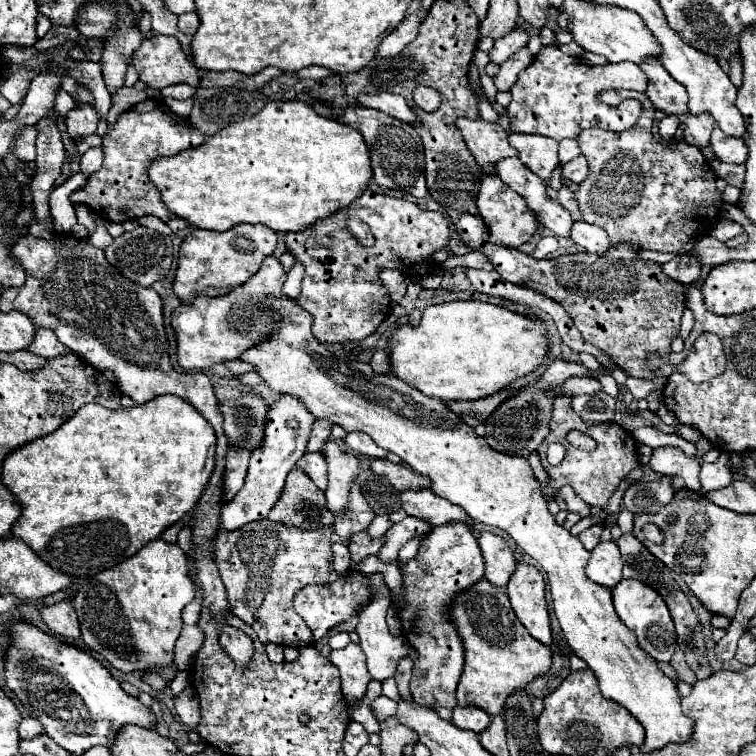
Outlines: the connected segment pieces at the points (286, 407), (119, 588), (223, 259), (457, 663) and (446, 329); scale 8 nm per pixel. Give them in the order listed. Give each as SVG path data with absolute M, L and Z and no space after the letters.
M281 395L281 399L269 407L263 441L261 441L261 447L257 447L251 455L245 485L237 493L237 497L233 497L233 501L229 501L229 505L225 505L225 509L221 509L223 531L241 529L251 521L267 517L267 513L277 503L277 499L283 491L287 473L295 467L299 457L305 453L313 421L315 421L315 417L293 397Z
M153 539L139 549L131 559L95 575L85 583L73 597L73 605L81 623L81 637L85 645L101 653L115 669L125 673L131 671L149 671L151 667L163 667L173 661L173 647L181 633L183 621L181 611L195 597L195 585L189 577L187 555L175 543L163 539Z
M243 223L223 233L193 229L179 247L179 265L173 279L173 291L183 303L191 303L201 293L225 295L255 275L263 259L275 251L275 245L277 233L263 225Z
M465 523L441 525L431 529L421 539L419 551L403 567L403 583L407 591L407 605L399 609L399 619L403 623L403 635L417 649L419 658L414 664L410 681L413 699L427 707L449 707L457 705L455 689L463 671L463 643L451 625L447 609L451 599L471 587L483 577L483 555L473 531Z
M481 301L429 305L419 325L401 325L389 339L393 373L421 393L443 401L489 397L517 377L531 373L547 351L545 325L541 321L531 321L505 307Z

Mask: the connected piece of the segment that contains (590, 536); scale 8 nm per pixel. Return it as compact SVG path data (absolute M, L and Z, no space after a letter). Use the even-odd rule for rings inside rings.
M595 523L593 527L589 527L589 529L585 529L585 531L579 533L579 539L581 539L581 543L583 543L583 547L587 551L591 551L599 543L601 531L603 531L603 523Z

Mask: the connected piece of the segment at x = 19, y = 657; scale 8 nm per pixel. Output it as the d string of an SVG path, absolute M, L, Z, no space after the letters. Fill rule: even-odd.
M15 621L9 631L9 647L5 653L5 685L15 697L15 701L21 703L31 713L31 717L35 717L43 725L45 733L57 745L61 745L63 749L75 755L85 753L95 745L109 747L115 737L115 731L125 723L133 723L139 727L153 727L151 711L139 699L127 695L121 689L121 683L115 681L113 675L89 651L69 645L37 629L27 621Z

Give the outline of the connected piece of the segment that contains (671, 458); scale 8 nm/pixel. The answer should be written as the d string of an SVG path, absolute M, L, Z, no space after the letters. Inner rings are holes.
M657 447L653 449L649 467L655 473L663 475L679 475L685 479L685 486L695 493L701 492L699 483L699 467L701 467L701 455L697 459L689 459L681 449L677 447Z

